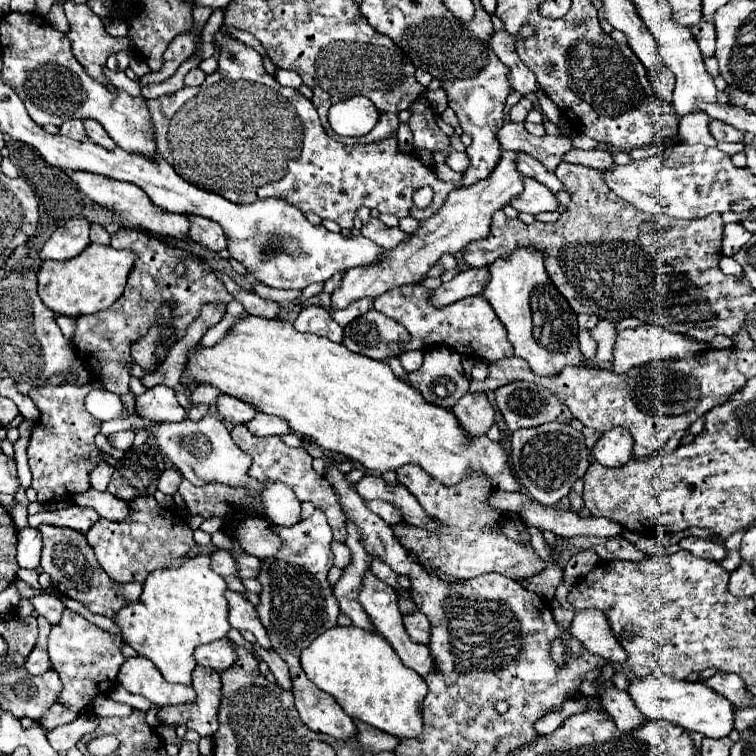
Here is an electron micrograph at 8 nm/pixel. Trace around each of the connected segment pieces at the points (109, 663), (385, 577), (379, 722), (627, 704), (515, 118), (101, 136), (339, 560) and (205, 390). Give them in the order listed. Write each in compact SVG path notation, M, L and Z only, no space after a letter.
M65 608L61 622L53 626L49 634L51 668L59 674L63 682L63 690L57 702L75 714L83 714L93 698L97 698L99 694L109 694L115 688L117 672L125 662L121 646L123 640L119 636L97 628L77 612Z
M373 558L373 564L371 564L371 572L379 578L379 580L383 580L383 582L387 582L389 586L393 586L401 596L409 596L409 592L407 590L401 590L399 586L397 586L397 574L385 564L385 562L381 562L379 558Z
M335 626L301 652L301 666L307 678L319 690L331 694L351 718L397 738L415 738L421 734L421 704L427 684L419 674L403 666L389 642L377 632L357 626Z
M605 682L599 688L599 702L623 732L635 730L645 722L643 714L635 708L633 700L625 692L621 692L613 682Z
M521 98L513 108L511 108L511 116L509 120L511 122L525 122L525 116L533 110L533 104L529 98Z
M87 118L87 120L83 120L83 124L85 124L87 136L89 136L93 142L105 146L107 150L113 150L113 148L115 148L115 142L111 142L109 134L103 130L103 126L99 126L99 122L91 122L91 118Z
M331 542L331 552L335 556L335 566L345 570L345 566L349 566L351 562L351 554L349 554L349 548L343 544L343 542Z
M201 384L197 386L193 392L191 392L191 404L197 406L197 404L213 404L215 398L219 396L219 390L213 388L213 386L207 386L207 384Z

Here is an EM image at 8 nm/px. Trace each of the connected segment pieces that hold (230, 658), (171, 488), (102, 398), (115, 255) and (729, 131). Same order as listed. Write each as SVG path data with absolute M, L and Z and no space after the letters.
M221 638L211 644L195 648L197 666L213 668L219 672L219 670L227 670L235 660L237 660L237 654L235 654L235 648L231 646L229 638Z
M165 470L161 474L161 480L157 484L157 490L161 490L163 494L175 494L181 482L181 474L177 470Z
M93 388L87 394L85 400L85 408L89 414L93 414L99 420L111 420L111 418L129 418L131 414L127 414L127 410L123 408L121 400L117 394L103 390L103 388Z
M91 242L83 254L77 254L71 260L57 262L45 260L37 274L39 278L39 296L47 308L65 316L83 316L95 314L109 308L125 290L125 282L135 264L135 252L115 250L111 246L99 246Z
M711 120L709 128L711 128L711 134L717 142L743 142L743 132L735 130L733 126L727 126L725 122Z

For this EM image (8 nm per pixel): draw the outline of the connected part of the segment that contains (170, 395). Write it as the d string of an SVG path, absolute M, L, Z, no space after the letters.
M153 386L145 394L137 396L135 410L139 416L153 422L181 422L185 420L185 410L179 406L175 392L169 386Z

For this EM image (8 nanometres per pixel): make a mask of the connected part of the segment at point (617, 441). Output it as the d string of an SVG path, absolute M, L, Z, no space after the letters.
M625 428L605 432L593 446L593 456L601 466L619 468L633 458L633 438Z

